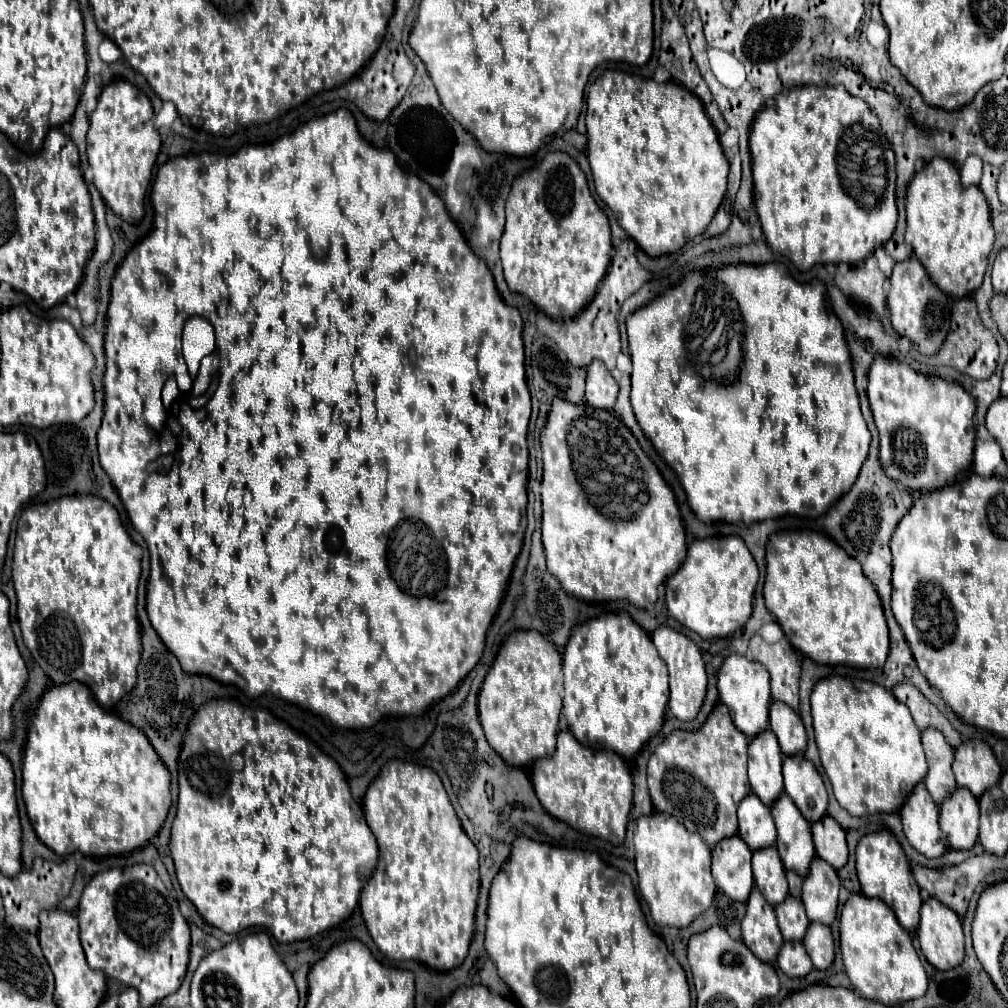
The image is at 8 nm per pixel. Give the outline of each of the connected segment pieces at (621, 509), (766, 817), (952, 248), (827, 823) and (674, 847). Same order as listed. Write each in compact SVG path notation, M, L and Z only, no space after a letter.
M554 400L546 426L540 434L542 446L542 542L548 572L556 576L572 596L588 602L628 600L636 608L656 602L656 590L686 558L686 532L672 488L656 464L644 454L634 434L610 410L598 410L586 402L572 404Z
M752 792L738 806L738 836L752 850L774 844L776 828L770 810Z
M934 158L920 172L914 174L906 192L906 216L908 216L906 242L914 248L916 258L922 262L922 266L926 268L934 284L942 288L942 292L956 298L964 298L972 294L976 288L980 288L986 266L988 266L988 256L994 244L990 208L986 204L986 196L982 196L982 190L978 186L962 184L960 170L954 162L944 158Z
M824 816L818 822L812 822L812 836L816 846L816 856L826 860L832 868L840 870L848 860L846 832L832 816Z
M652 812L636 822L634 850L638 888L658 926L686 928L696 916L706 912L714 898L716 884L710 874L710 848L698 834L688 832L670 814Z

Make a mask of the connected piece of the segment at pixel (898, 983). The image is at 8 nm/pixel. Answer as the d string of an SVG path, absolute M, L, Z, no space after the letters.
M850 894L840 914L840 952L848 980L866 1000L896 1006L920 998L928 988L928 976L914 950L910 934L900 926L894 912L880 898Z

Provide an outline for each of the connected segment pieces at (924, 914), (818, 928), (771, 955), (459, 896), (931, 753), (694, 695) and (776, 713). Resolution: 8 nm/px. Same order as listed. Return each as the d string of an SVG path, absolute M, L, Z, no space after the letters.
M928 898L922 904L918 940L926 960L934 968L946 970L962 962L964 932L960 918L938 898Z
M810 922L802 942L804 942L808 956L812 958L814 968L826 970L832 964L832 960L834 960L834 940L832 940L832 932L830 932L828 926L818 924L818 922Z
M752 888L746 900L746 916L742 920L742 942L762 962L774 962L784 938L778 930L774 906L768 904L758 888Z
M386 762L364 794L364 816L380 850L378 864L360 894L360 910L372 940L390 960L420 960L442 972L462 966L474 934L474 912L480 888L478 850L470 844L466 832L462 832L440 776L430 768L410 762Z
M936 728L922 730L922 744L928 760L928 774L924 778L924 784L930 796L940 804L956 788L956 780L950 768L954 760L954 748L946 744L942 732L938 732Z
M660 626L656 632L652 632L652 642L670 672L670 702L668 702L670 714L680 720L696 718L706 694L706 670L698 646L688 636L668 626Z
M782 702L770 706L770 728L778 736L778 744L786 756L802 754L806 748L806 730L800 716Z

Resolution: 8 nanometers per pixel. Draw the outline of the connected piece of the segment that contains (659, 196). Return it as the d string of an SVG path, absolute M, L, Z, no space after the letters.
M606 70L602 72L590 86L588 96L586 96L586 130L588 130L588 144L586 144L586 152L588 152L588 160L590 160L590 168L592 168L592 176L594 176L594 186L596 192L600 196L600 200L608 206L608 210L616 216L618 224L628 232L628 236L632 236L636 240L636 244L648 254L648 256L664 256L664 254L672 254L676 250L680 250L688 240L692 240L694 236L702 234L706 230L706 224L710 224L714 212L718 210L724 194L726 194L726 176L728 176L728 160L722 152L720 146L720 138L714 132L714 126L710 124L708 116L704 114L704 106L702 102L688 92L686 88L682 88L680 84L674 84L672 80L658 84L652 78L642 78L642 76L634 76L634 74L624 74L618 70Z

